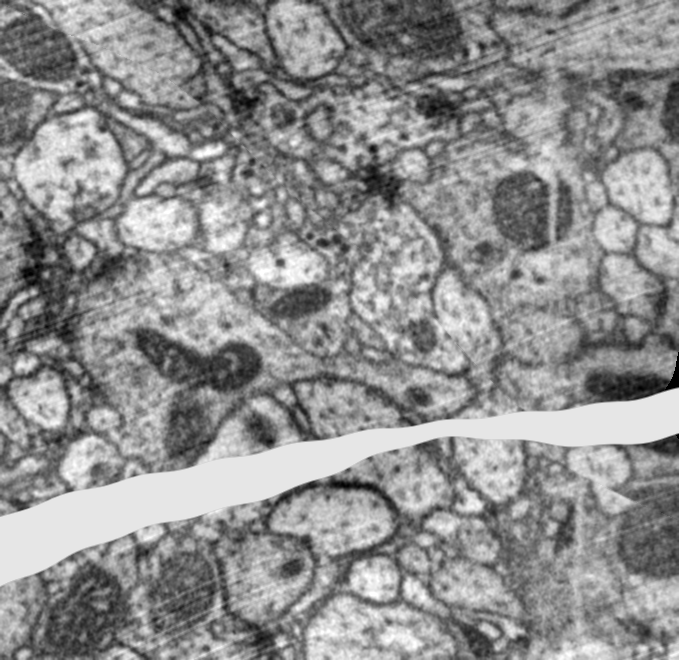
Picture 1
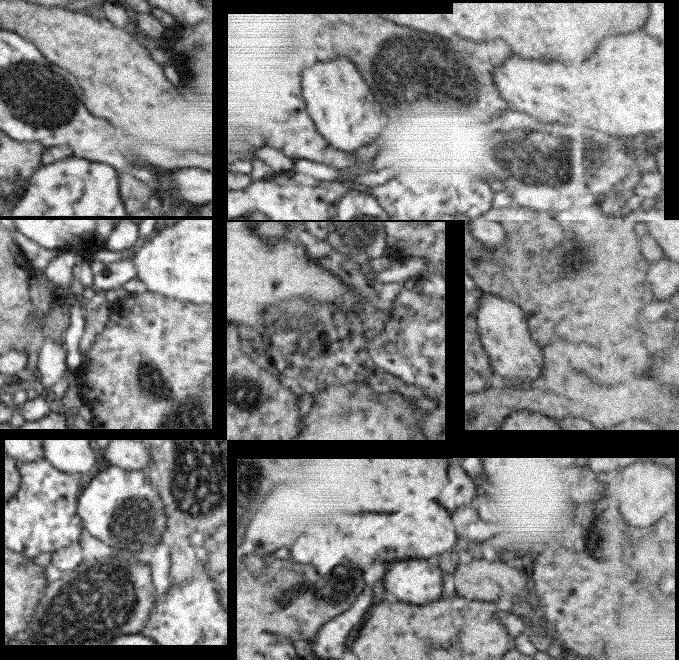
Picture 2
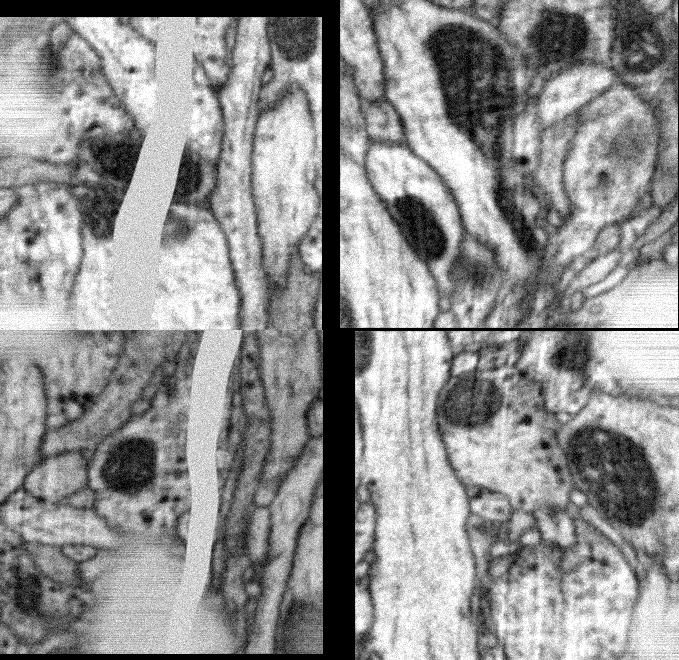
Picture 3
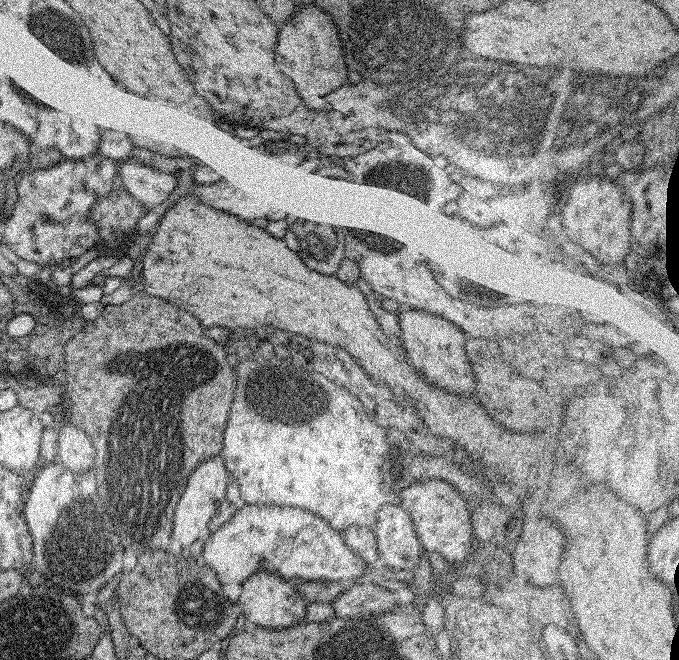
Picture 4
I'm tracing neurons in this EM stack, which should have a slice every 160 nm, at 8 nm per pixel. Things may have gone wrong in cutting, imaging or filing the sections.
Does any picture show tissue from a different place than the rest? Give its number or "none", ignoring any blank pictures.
3

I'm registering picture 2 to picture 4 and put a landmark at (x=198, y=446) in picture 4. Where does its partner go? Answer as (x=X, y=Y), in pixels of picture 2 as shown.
(x=269, y=478)

